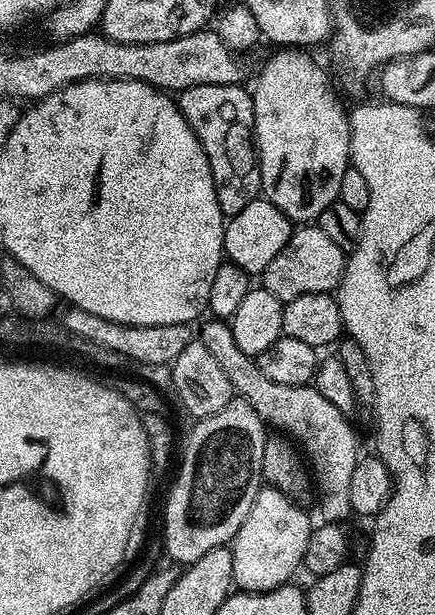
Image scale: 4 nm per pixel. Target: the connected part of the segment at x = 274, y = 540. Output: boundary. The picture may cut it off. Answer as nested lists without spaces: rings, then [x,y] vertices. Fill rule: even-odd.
[[[264,485],[249,508],[249,516],[241,524],[229,545],[233,552],[233,580],[240,591],[264,594],[286,586],[295,573],[300,573],[305,556],[305,544],[313,529],[313,521],[304,507],[275,486]]]

